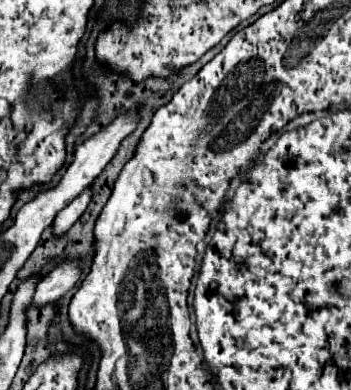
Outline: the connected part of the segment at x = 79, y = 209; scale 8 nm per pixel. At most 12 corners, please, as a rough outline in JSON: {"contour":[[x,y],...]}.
{"contour":[[86,189],[54,217],[52,233],[56,237],[82,217],[92,189]]}

